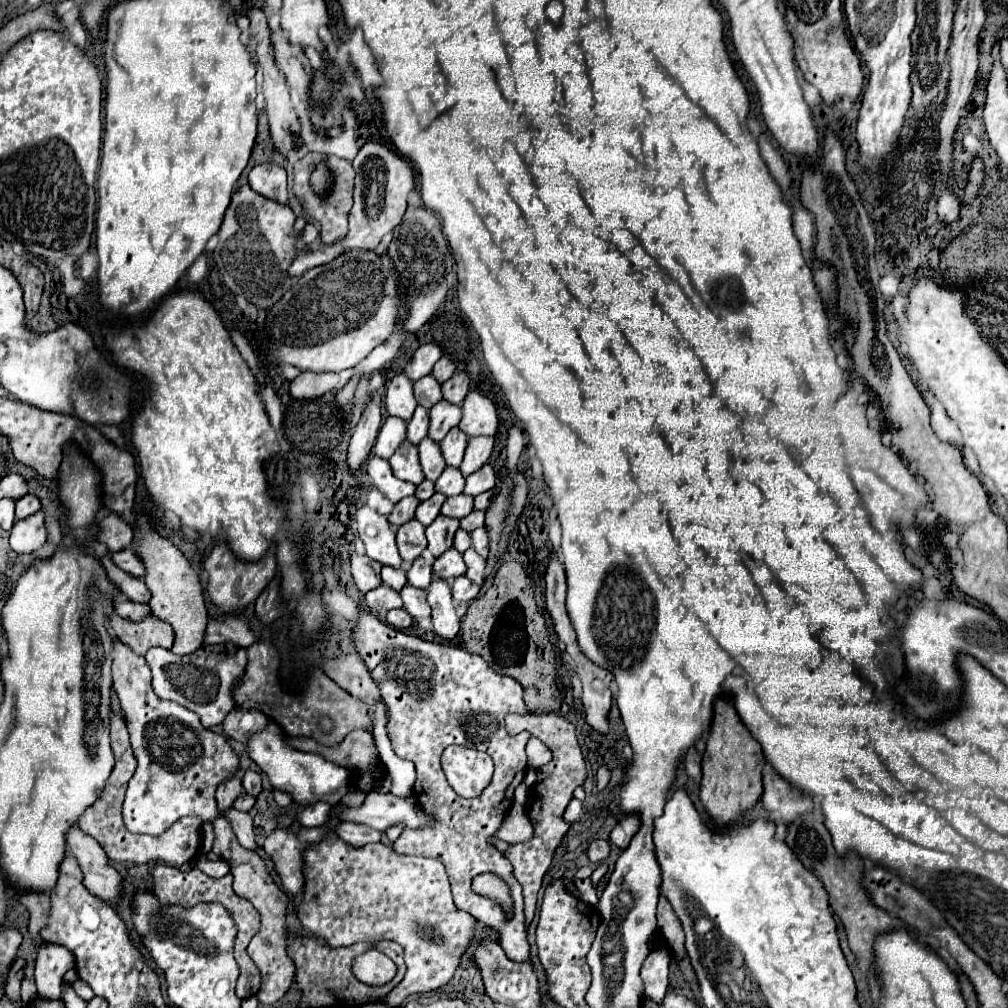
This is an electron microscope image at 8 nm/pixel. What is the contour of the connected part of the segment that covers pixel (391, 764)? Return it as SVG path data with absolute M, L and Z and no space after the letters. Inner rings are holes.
M378 703L376 708L376 725L374 726L372 735L374 735L376 747L380 751L382 763L386 767L386 773L394 781L392 793L400 795L400 797L412 795L412 787L416 783L416 767L410 765L410 761L404 761L398 755L394 755L392 743L390 743L390 739L386 735L385 711L381 703Z

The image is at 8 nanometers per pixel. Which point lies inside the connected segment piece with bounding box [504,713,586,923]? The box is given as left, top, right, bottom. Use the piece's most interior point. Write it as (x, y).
(552, 791)

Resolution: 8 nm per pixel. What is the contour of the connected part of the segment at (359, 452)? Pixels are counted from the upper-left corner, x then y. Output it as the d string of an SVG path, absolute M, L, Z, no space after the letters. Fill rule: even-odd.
M374 391L370 403L364 409L364 415L360 419L360 423L356 425L356 431L350 439L348 445L348 469L352 473L352 477L356 477L356 473L362 469L362 465L366 463L366 459L372 453L372 447L376 443L378 431L380 431L380 395Z

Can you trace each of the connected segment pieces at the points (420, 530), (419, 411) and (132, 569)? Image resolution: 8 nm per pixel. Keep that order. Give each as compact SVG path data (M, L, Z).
M410 519L398 529L398 551L406 565L410 565L420 553L426 549L426 535L424 525L418 519Z
M418 405L412 419L408 421L408 441L418 445L428 435L428 423L430 423L430 419L428 419L426 407Z
M132 547L114 553L114 555L112 555L112 561L114 561L120 569L124 569L126 573L130 573L130 575L134 575L134 577L142 577L142 575L146 573L146 567L142 567L142 559L138 559L138 553L136 553Z

